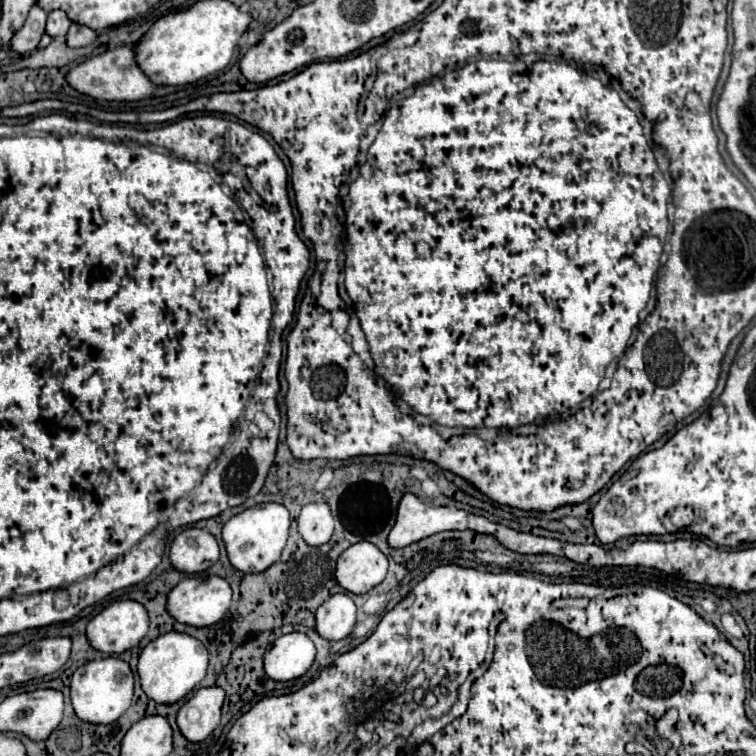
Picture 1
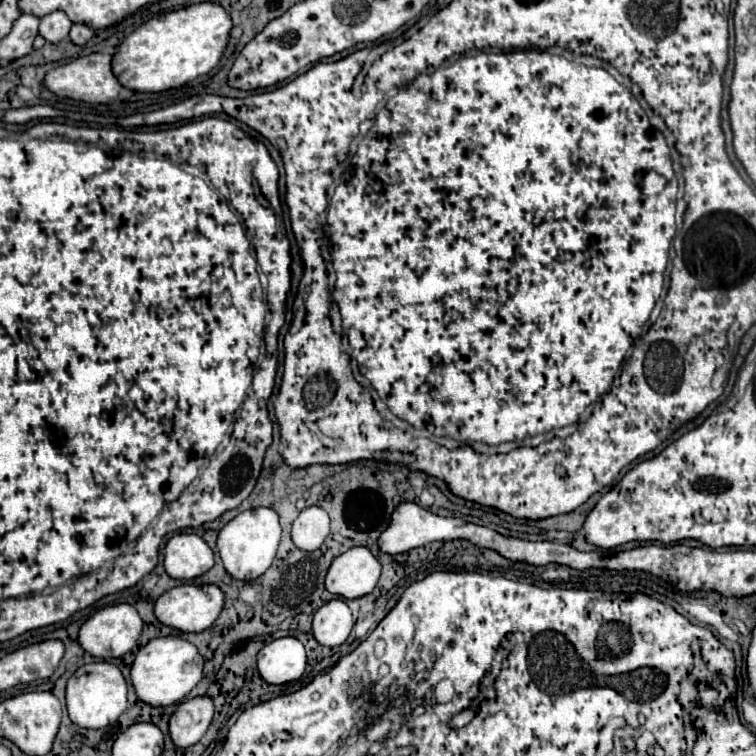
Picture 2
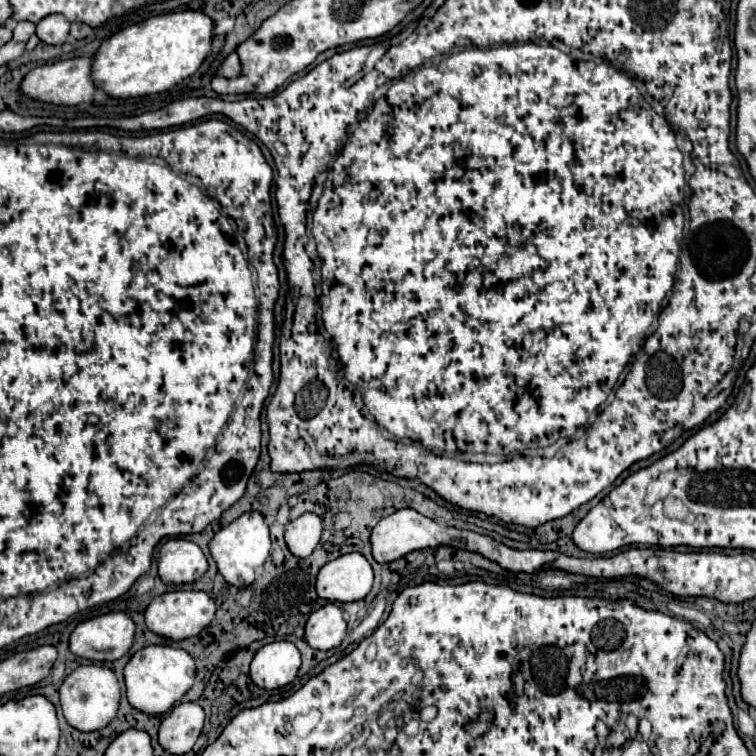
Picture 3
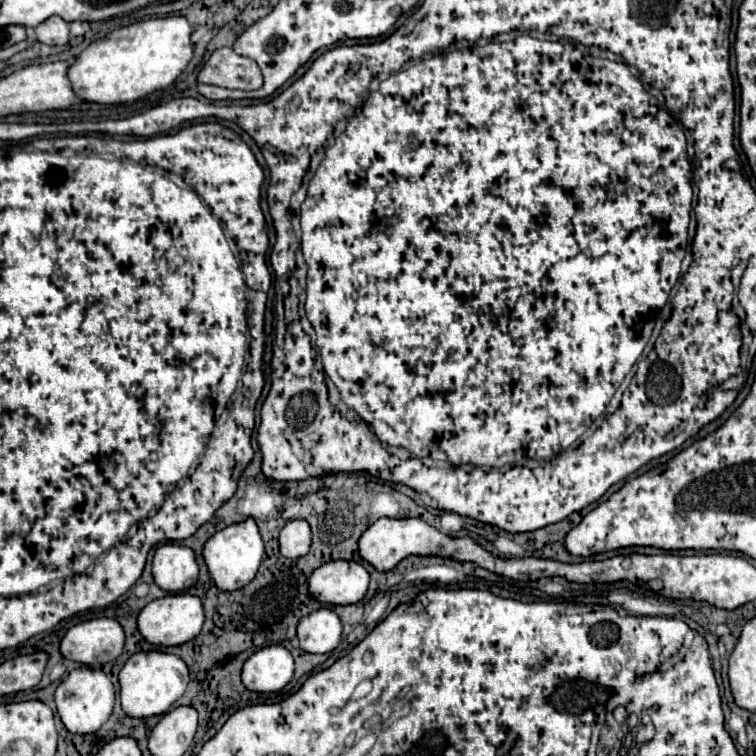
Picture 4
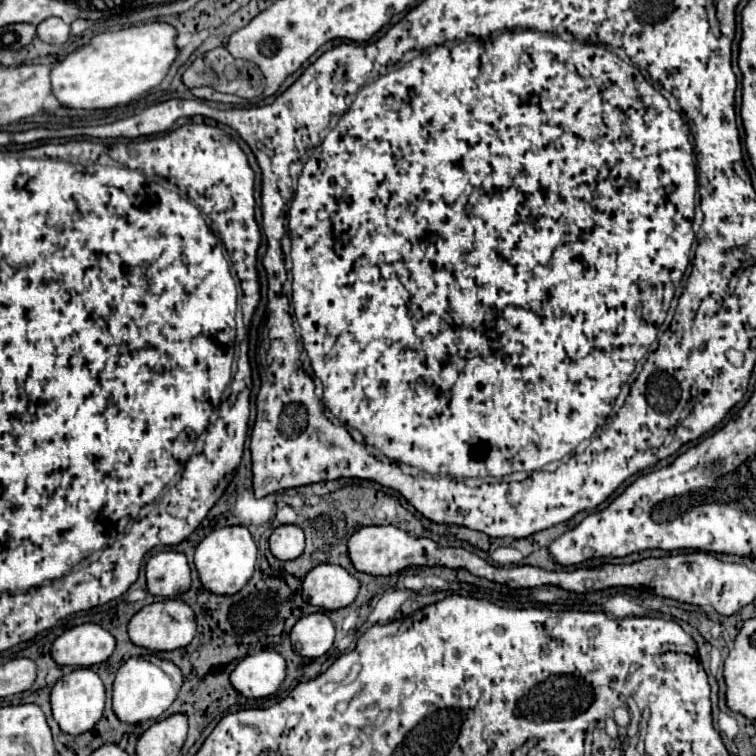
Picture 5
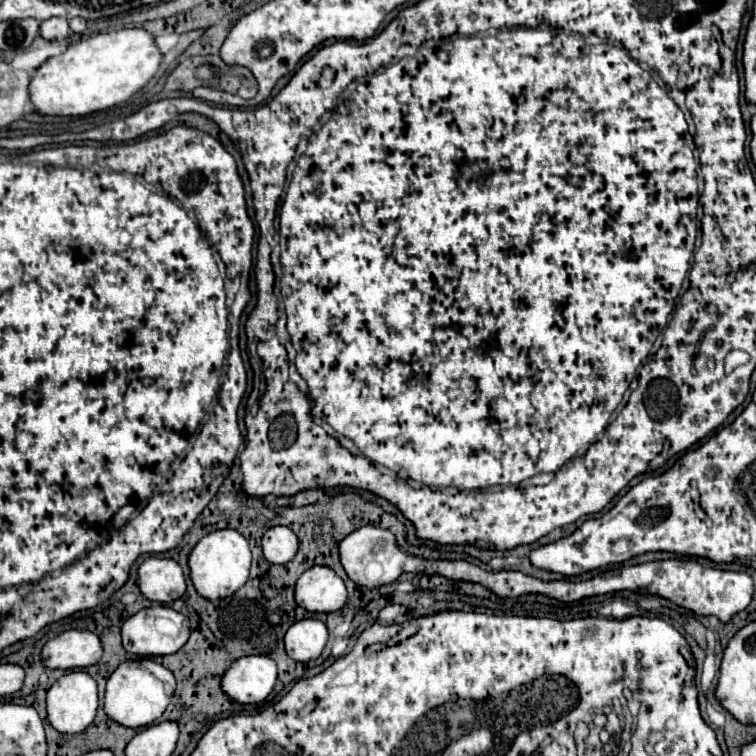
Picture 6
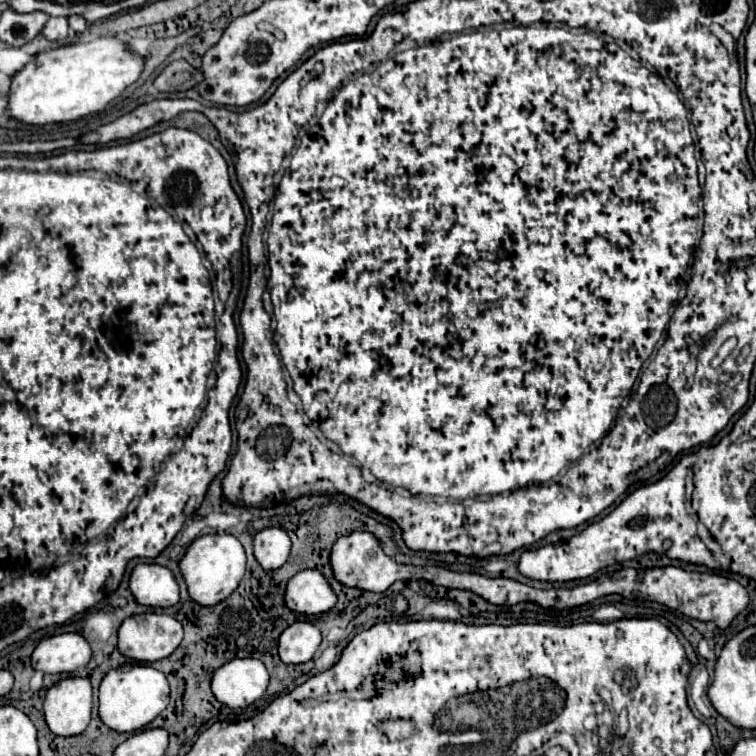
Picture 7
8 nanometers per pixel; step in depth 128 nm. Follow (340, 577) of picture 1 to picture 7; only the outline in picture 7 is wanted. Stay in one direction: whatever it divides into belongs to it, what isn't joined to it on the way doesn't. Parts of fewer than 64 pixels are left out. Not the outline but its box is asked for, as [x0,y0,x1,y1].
[286,570,338,614]

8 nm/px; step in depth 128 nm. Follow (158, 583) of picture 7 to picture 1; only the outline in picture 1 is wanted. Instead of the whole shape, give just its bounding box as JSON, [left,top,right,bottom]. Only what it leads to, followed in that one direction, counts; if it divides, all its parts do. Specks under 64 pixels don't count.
[170,528,220,574]

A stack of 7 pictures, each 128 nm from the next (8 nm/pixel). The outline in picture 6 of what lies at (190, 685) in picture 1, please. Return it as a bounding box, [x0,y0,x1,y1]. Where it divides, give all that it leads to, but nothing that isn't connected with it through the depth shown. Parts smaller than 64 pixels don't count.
[104,658,176,728]

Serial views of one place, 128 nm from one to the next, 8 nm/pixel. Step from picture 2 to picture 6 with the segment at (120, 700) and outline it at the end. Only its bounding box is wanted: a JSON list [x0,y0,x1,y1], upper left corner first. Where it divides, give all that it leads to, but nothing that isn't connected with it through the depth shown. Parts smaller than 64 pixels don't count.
[48,670,98,734]

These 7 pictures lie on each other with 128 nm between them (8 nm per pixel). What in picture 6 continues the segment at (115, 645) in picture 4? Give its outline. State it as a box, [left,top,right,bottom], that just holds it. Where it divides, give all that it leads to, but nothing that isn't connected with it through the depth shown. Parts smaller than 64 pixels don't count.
[42,630,102,670]

